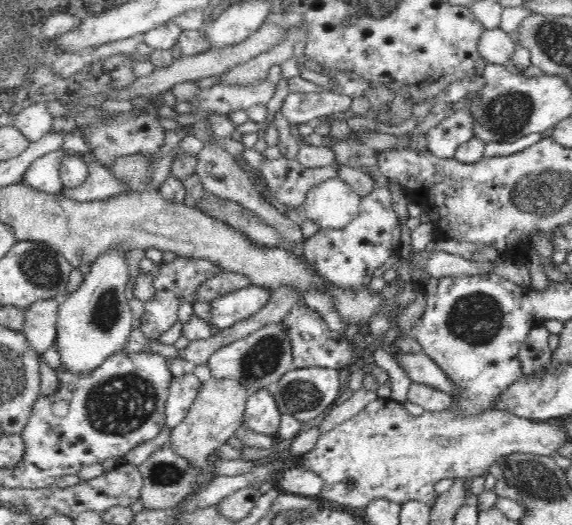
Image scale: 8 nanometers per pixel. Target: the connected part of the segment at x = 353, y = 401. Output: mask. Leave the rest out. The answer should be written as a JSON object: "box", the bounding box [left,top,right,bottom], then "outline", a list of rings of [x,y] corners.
{"box":[319,389,379,434],"outline":[[[358,389],[353,392],[346,392],[340,403],[333,407],[328,415],[321,421],[319,428],[321,434],[330,431],[351,417],[357,415],[369,402],[379,398],[376,392]]]}

